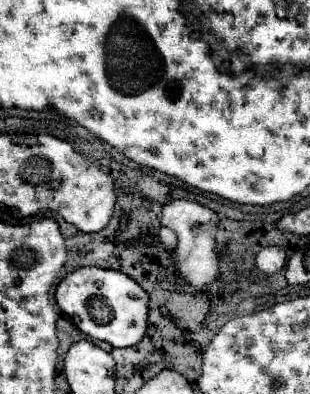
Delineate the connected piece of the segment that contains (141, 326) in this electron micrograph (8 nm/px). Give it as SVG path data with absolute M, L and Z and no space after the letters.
M96 266L72 270L60 280L56 288L56 302L84 334L104 340L114 348L138 344L148 328L148 294L138 282L118 270Z

